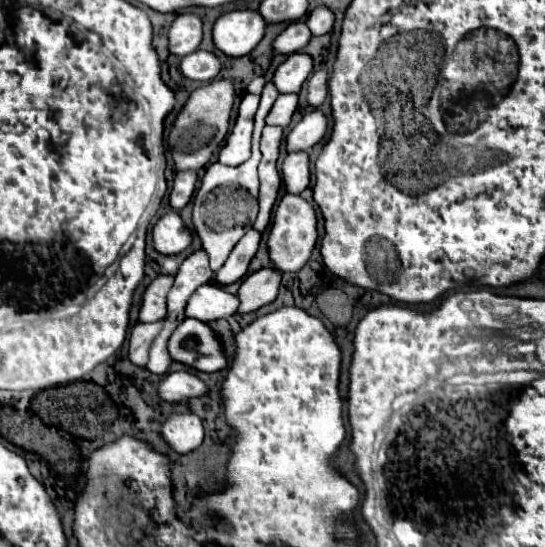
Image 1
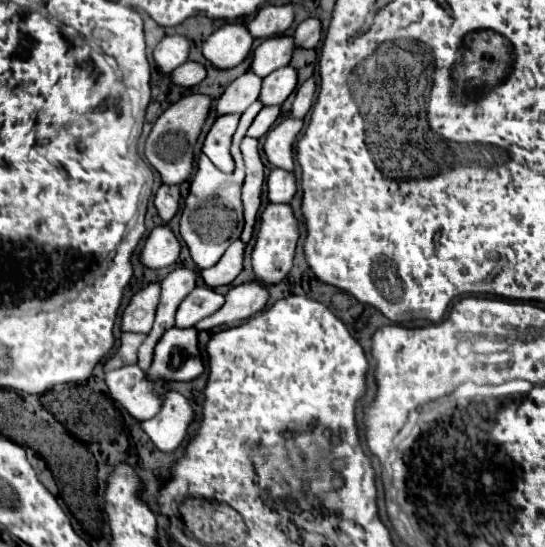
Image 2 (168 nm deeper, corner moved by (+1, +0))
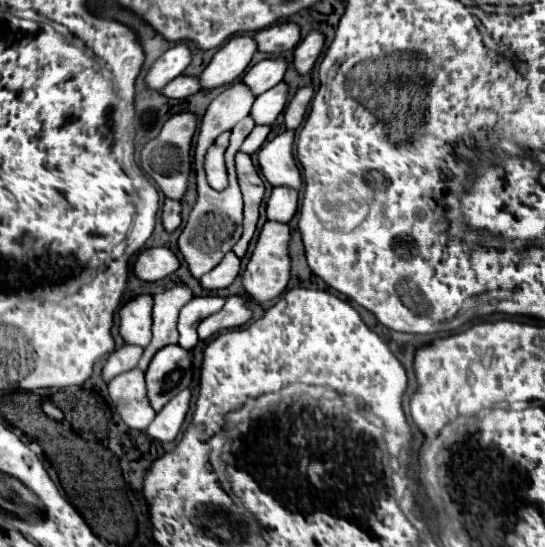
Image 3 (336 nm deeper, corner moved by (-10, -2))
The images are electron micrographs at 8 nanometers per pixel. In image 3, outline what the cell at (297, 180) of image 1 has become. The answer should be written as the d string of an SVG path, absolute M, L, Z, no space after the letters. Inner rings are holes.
M276 186L270 194L266 214L268 220L278 220L278 222L288 222L298 208L298 190L288 188L288 186Z

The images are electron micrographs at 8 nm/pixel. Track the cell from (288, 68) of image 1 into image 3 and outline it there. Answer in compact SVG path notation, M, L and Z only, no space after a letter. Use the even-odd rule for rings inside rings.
M280 82L256 98L256 106L252 106L250 116L256 120L256 124L274 124L276 118L284 112L286 102L288 102L288 84Z

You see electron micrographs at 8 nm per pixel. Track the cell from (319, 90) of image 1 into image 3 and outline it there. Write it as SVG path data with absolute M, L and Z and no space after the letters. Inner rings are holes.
M304 86L304 88L300 88L296 92L296 96L290 100L290 104L284 110L284 124L286 124L286 128L292 128L292 130L300 128L312 98L314 98L314 88L312 86Z

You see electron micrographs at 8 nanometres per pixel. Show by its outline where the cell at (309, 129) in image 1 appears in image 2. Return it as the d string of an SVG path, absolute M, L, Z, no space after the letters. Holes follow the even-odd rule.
M285 118L279 126L267 132L263 142L263 152L273 168L293 170L293 144L303 128L303 120Z

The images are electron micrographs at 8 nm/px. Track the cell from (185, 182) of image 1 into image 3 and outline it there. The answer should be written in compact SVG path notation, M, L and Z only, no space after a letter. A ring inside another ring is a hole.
M166 198L164 208L162 208L162 224L166 232L174 232L182 222L182 204L178 200Z

